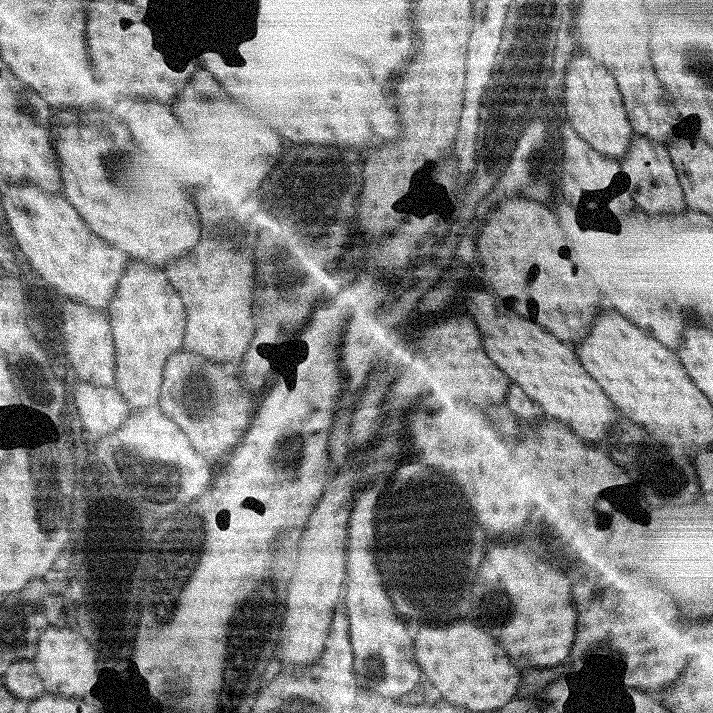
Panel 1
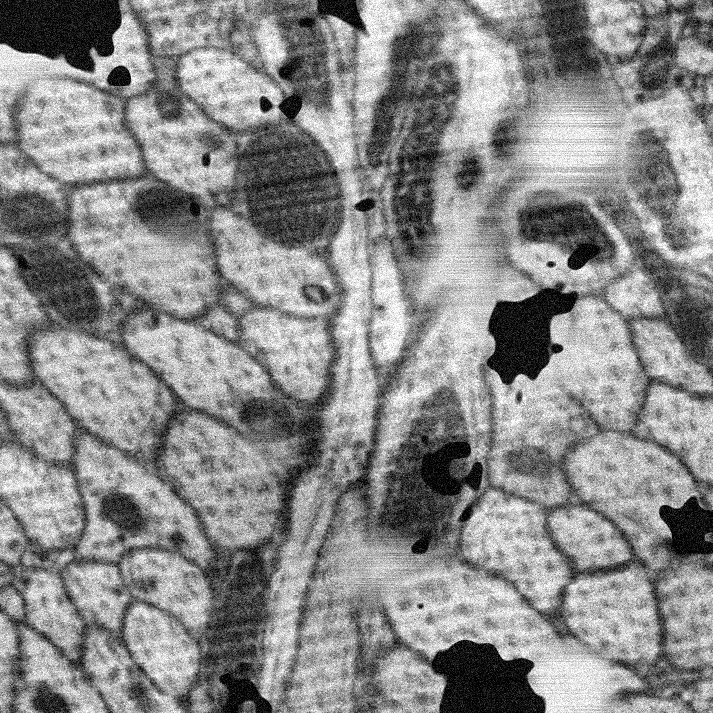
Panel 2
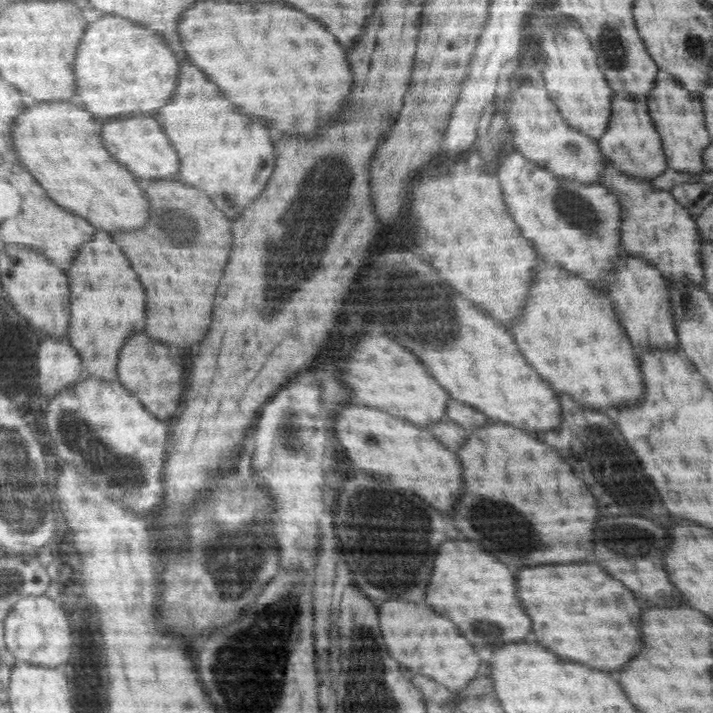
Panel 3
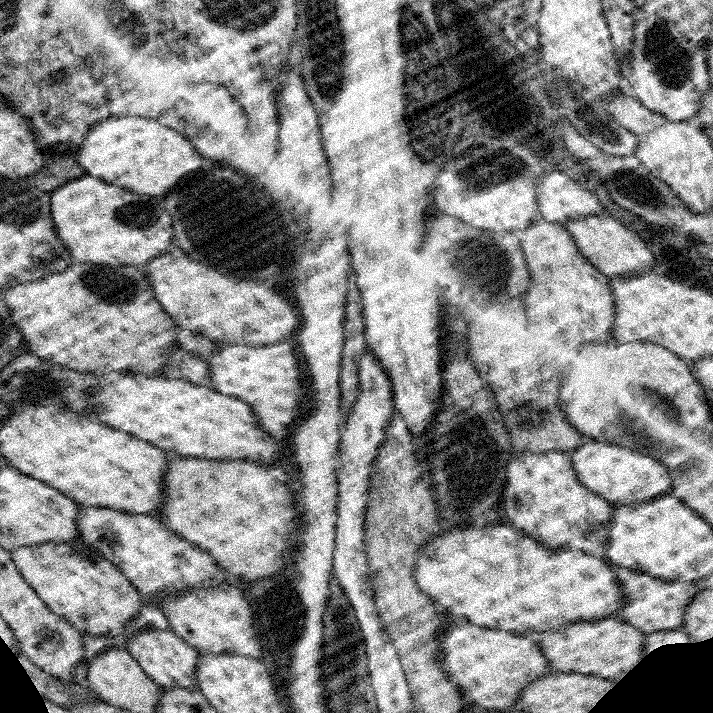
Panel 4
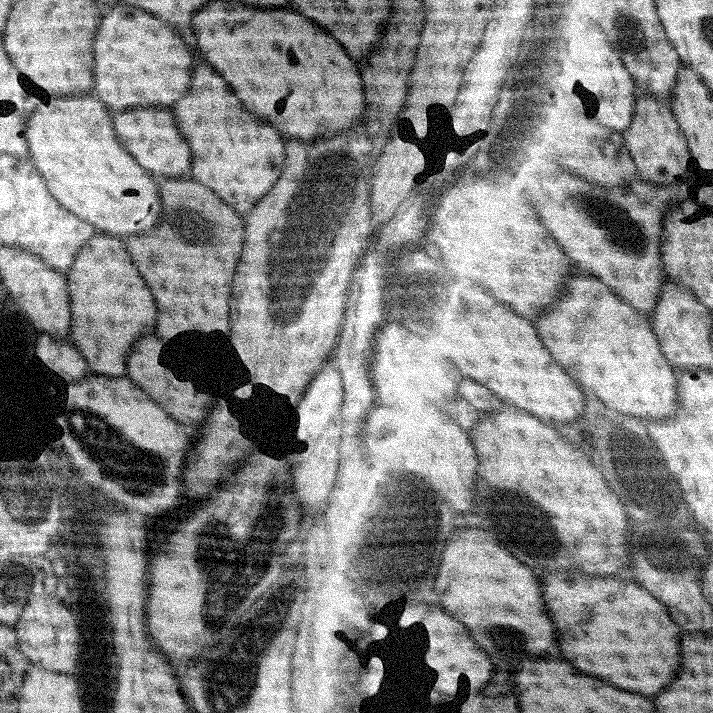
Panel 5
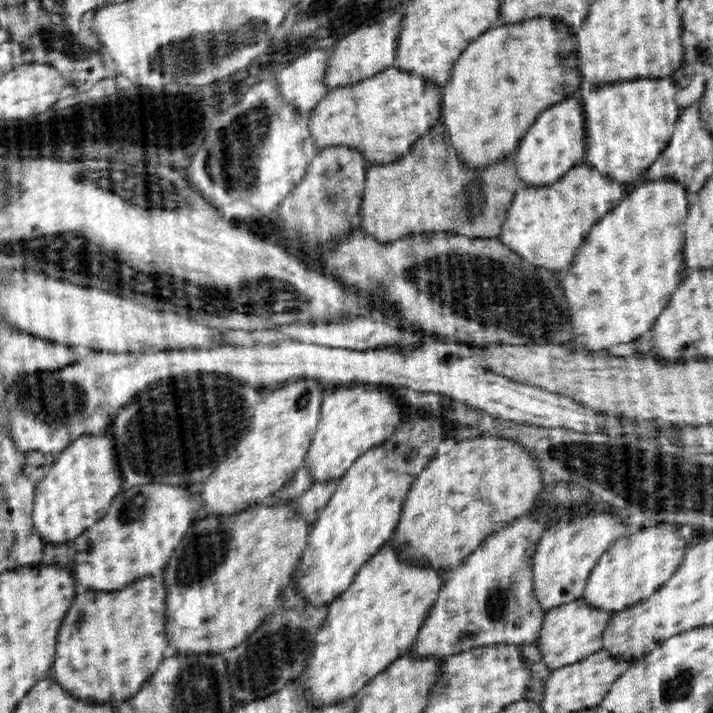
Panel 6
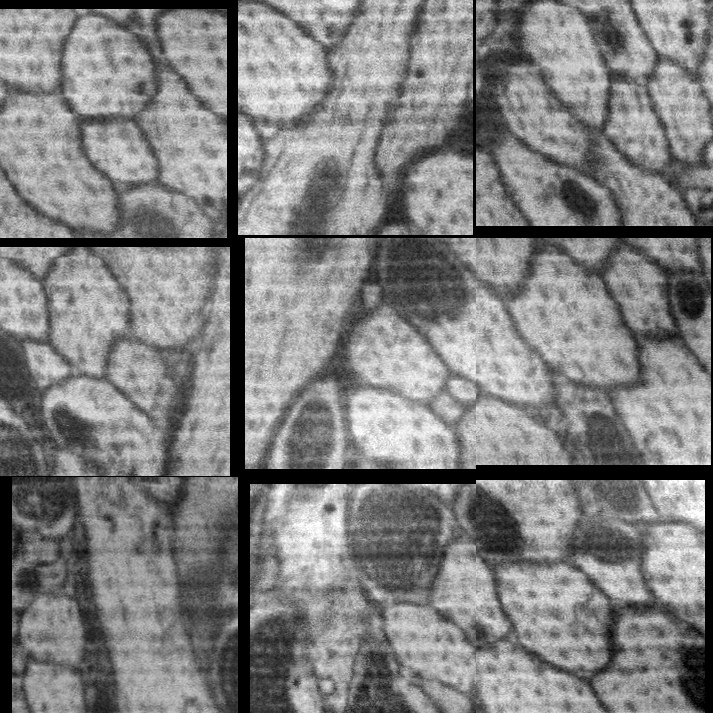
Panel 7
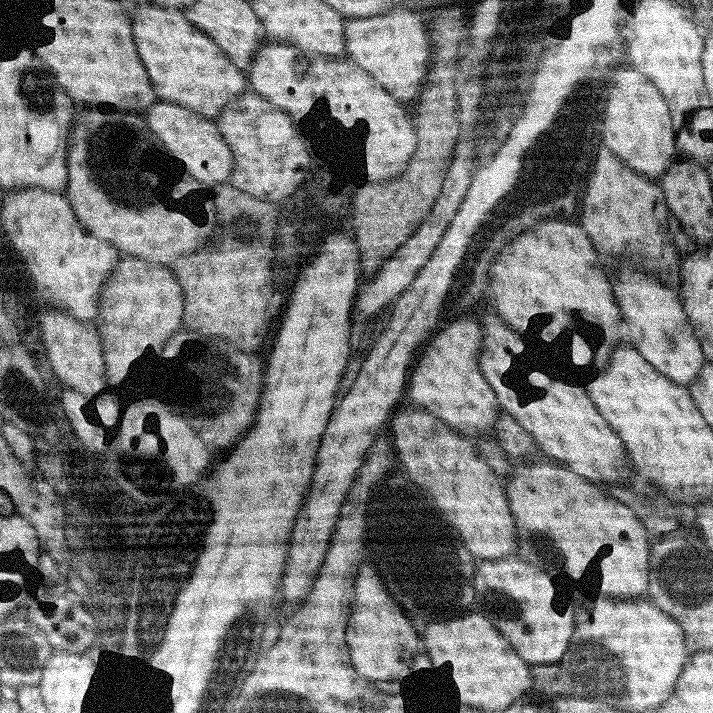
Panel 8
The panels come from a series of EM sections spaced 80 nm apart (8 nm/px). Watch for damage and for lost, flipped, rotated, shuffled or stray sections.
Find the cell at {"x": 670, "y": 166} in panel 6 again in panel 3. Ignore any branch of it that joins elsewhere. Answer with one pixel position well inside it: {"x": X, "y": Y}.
{"x": 156, "y": 2}

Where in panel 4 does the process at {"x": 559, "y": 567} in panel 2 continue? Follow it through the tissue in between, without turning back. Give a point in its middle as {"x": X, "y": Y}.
{"x": 542, "y": 497}

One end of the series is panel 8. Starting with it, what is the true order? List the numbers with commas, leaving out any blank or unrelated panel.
8, 4, 1, 6, 2, 5, 3, 7

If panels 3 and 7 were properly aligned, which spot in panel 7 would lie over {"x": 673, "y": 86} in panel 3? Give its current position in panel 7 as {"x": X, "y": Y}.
{"x": 680, "y": 79}

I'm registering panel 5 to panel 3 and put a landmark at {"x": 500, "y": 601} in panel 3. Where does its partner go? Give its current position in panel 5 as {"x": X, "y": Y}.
{"x": 511, "y": 604}

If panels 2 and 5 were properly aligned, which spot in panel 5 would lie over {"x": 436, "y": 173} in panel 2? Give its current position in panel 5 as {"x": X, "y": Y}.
{"x": 242, "y": 542}

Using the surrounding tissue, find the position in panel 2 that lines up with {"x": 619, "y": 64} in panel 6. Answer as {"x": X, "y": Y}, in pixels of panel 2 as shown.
{"x": 666, "y": 605}

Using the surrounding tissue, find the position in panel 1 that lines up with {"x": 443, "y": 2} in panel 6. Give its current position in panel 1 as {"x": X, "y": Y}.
{"x": 42, "y": 245}

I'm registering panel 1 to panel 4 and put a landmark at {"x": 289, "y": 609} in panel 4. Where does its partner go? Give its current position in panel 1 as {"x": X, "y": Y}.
{"x": 534, "y": 166}

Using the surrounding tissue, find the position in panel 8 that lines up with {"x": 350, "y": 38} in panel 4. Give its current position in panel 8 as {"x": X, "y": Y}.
{"x": 209, "y": 640}

